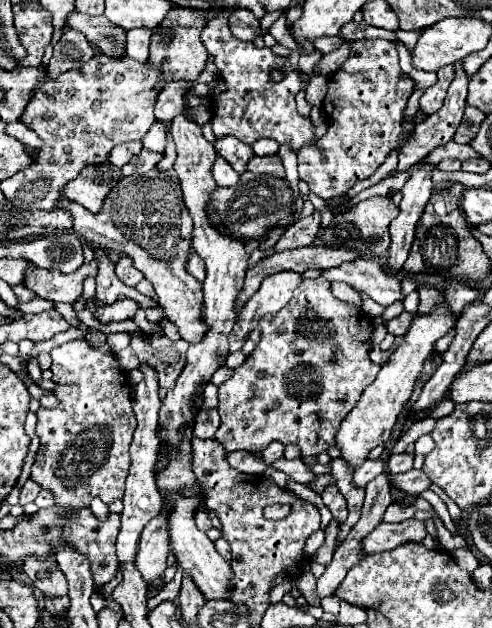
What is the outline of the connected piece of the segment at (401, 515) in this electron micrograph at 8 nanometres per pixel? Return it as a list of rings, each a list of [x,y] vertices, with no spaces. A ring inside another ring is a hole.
[[[393,502],[389,508],[387,508],[387,522],[399,522],[399,520],[405,520],[405,518],[413,518],[417,512],[417,508],[411,504],[411,506],[401,506],[397,502]]]

